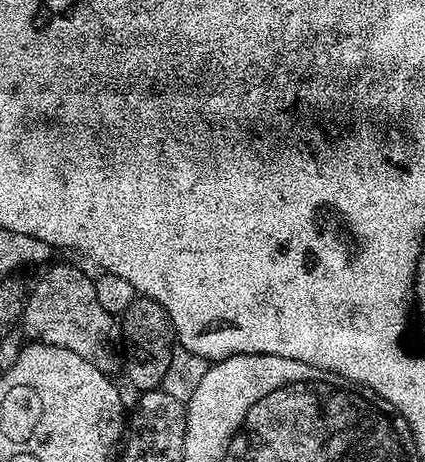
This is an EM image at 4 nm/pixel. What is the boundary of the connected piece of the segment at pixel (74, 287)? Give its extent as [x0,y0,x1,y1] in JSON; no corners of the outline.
[20,263,123,373]

